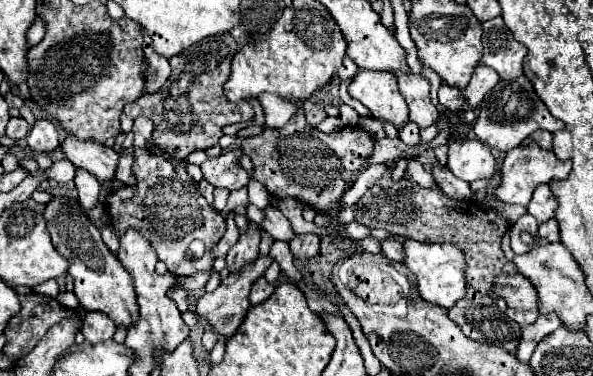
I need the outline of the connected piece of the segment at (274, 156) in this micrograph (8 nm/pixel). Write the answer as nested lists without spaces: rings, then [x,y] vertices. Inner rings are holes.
[[[300,109],[300,113],[296,113],[290,119],[288,125],[284,125],[280,129],[266,127],[260,135],[246,137],[242,141],[242,153],[248,155],[252,159],[252,165],[254,165],[252,177],[256,181],[260,181],[268,189],[270,195],[274,195],[278,199],[292,197],[292,199],[316,209],[322,215],[338,215],[344,209],[340,199],[352,187],[354,171],[358,171],[368,161],[368,157],[372,155],[372,149],[374,149],[374,139],[362,127],[350,125],[350,127],[342,127],[334,133],[322,133],[316,127],[306,123],[302,109]]]

